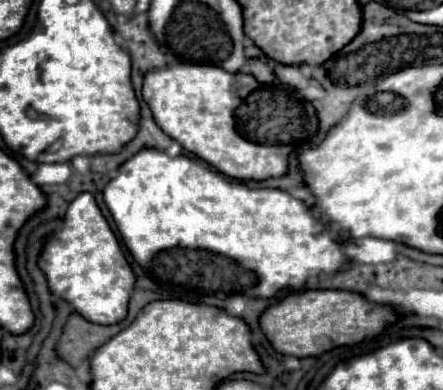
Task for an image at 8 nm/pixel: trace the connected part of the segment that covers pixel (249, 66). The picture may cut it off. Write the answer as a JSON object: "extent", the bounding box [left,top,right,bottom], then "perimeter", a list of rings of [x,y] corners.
{"extent":[244,58,276,84],"perimeter":[[[260,58],[248,60],[244,70],[246,70],[246,72],[250,72],[250,74],[252,74],[258,82],[262,82],[262,84],[270,84],[270,82],[274,82],[274,80],[276,80],[276,74],[272,72],[272,68],[270,68],[264,60],[260,60]]]}

